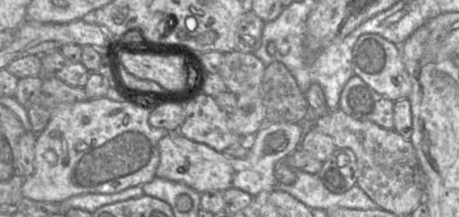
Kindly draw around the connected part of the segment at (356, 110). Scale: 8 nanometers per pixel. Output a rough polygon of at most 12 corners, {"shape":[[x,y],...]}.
{"shape":[[355,74],[339,108],[355,119],[394,129],[394,101]]}

